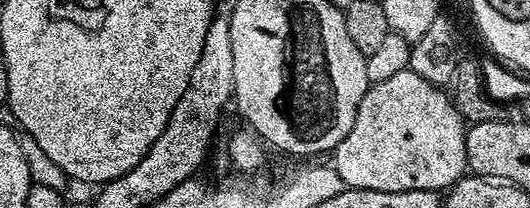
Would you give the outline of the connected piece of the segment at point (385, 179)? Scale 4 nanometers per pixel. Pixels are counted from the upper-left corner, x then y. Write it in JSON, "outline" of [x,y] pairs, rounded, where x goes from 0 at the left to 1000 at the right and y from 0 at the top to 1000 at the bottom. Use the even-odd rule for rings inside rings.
{"outline":[[[775,337],[742,356],[728,394],[700,409],[675,510],[668,606],[653,663],[630,716],[630,803],[651,904],[689,904],[723,923],[766,913],[843,913],[877,841],[879,582],[855,500],[851,457],[836,418],[804,394]]]}

